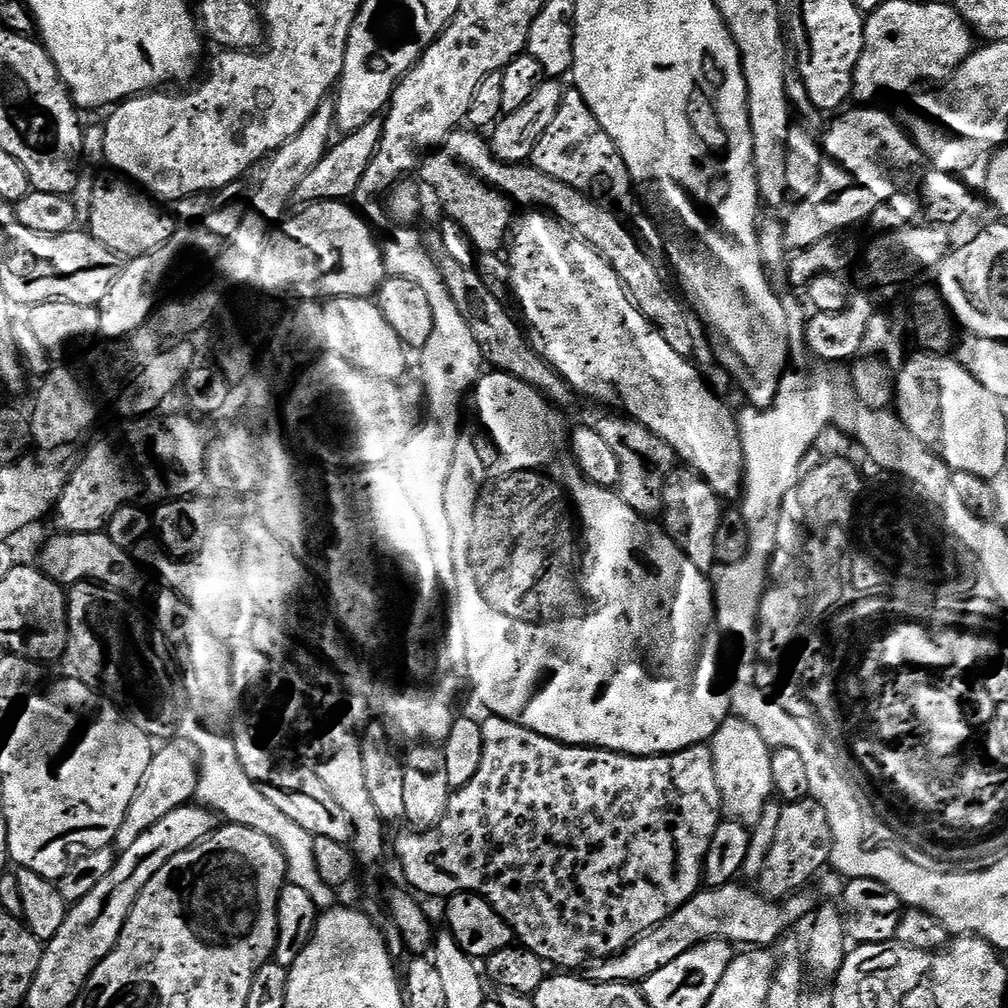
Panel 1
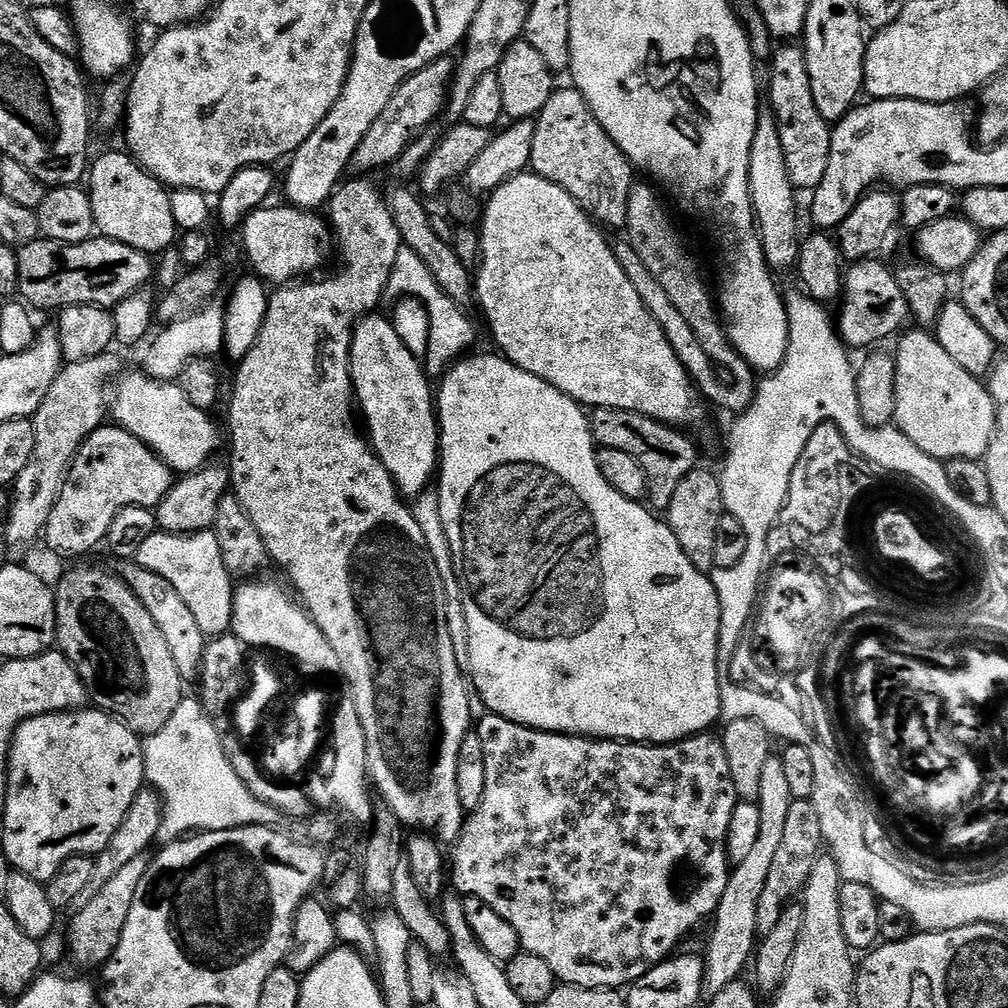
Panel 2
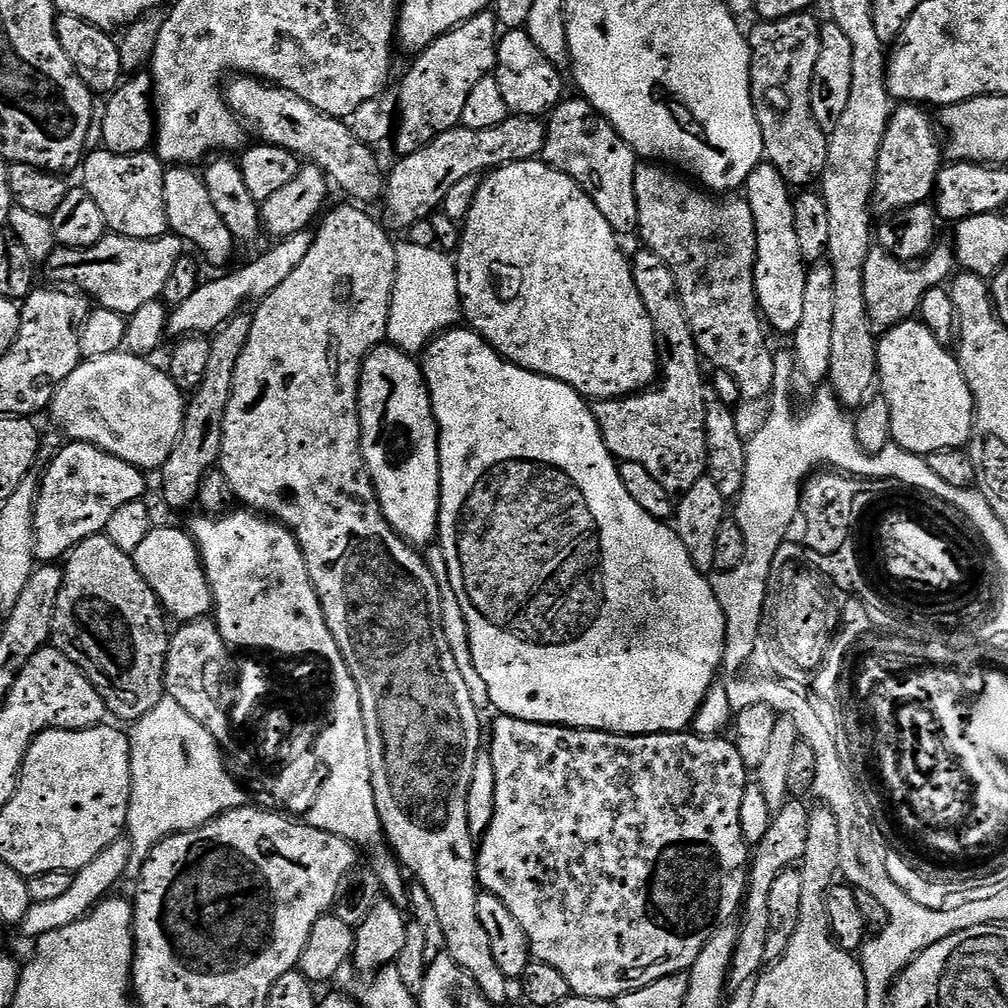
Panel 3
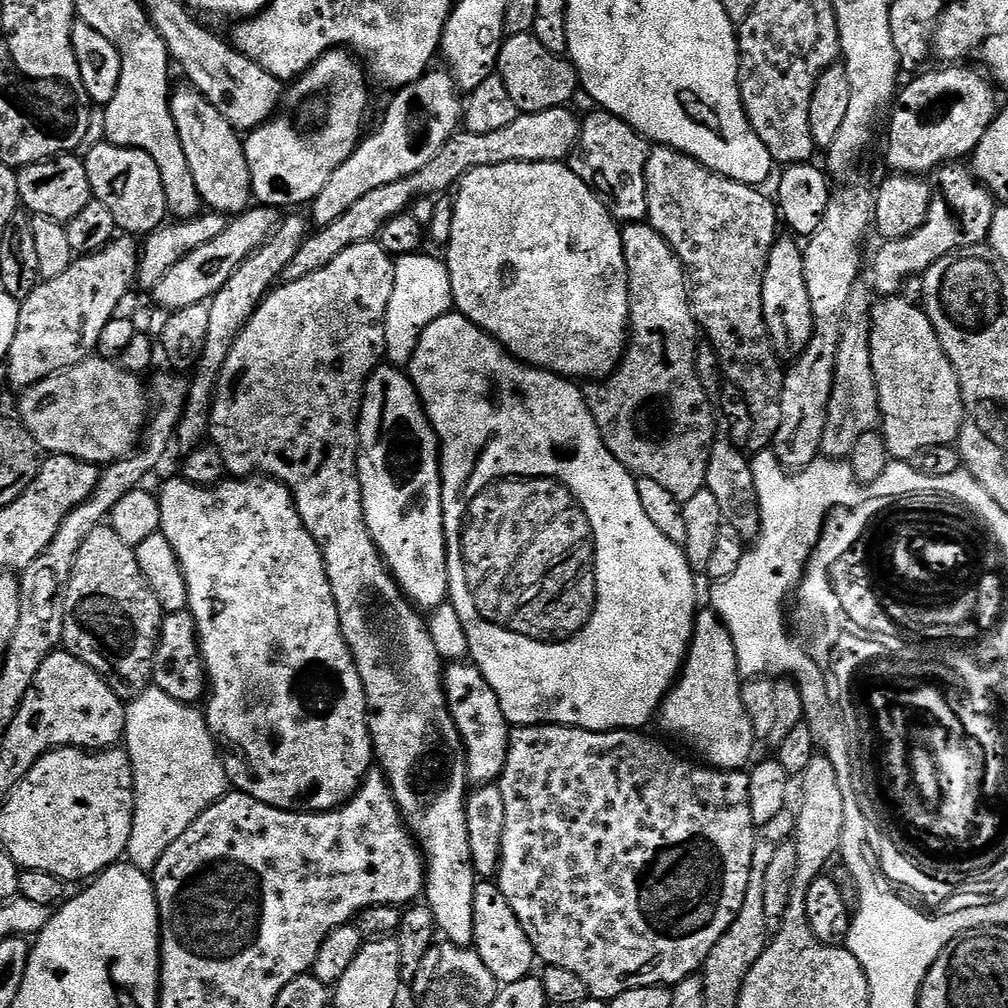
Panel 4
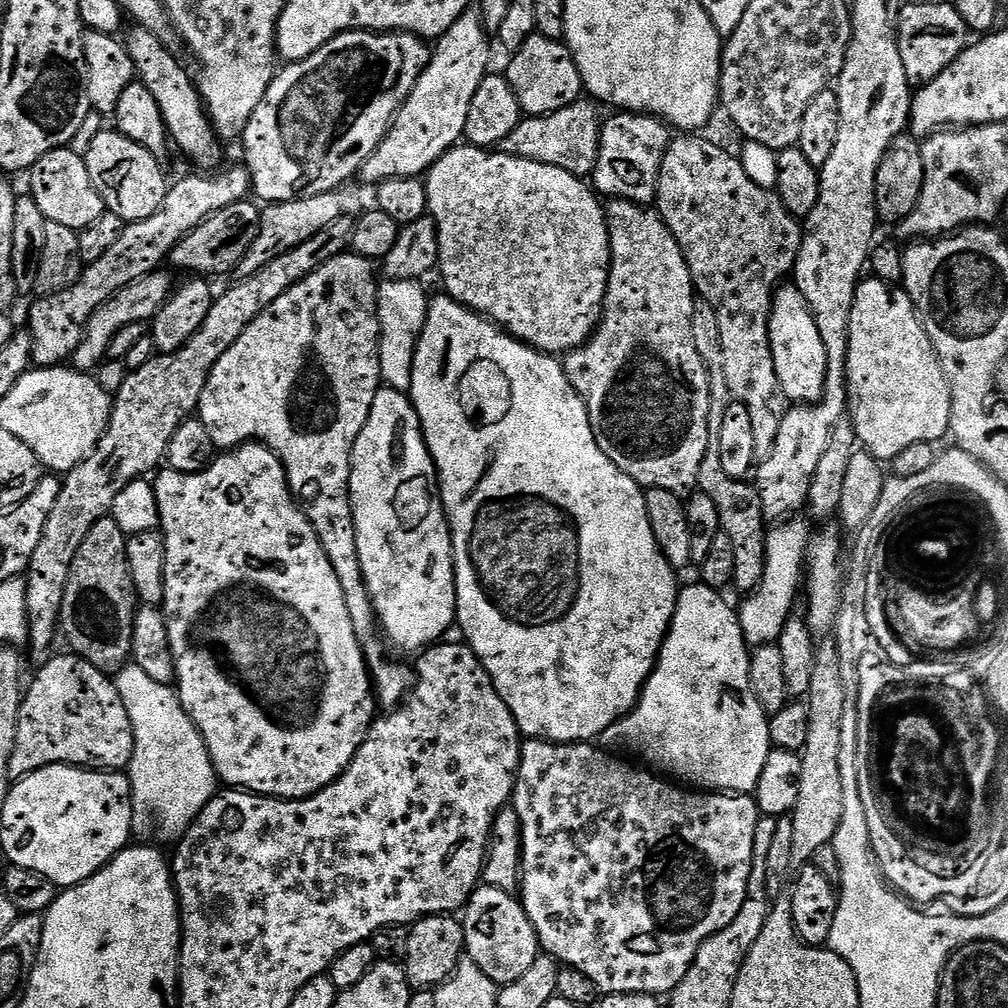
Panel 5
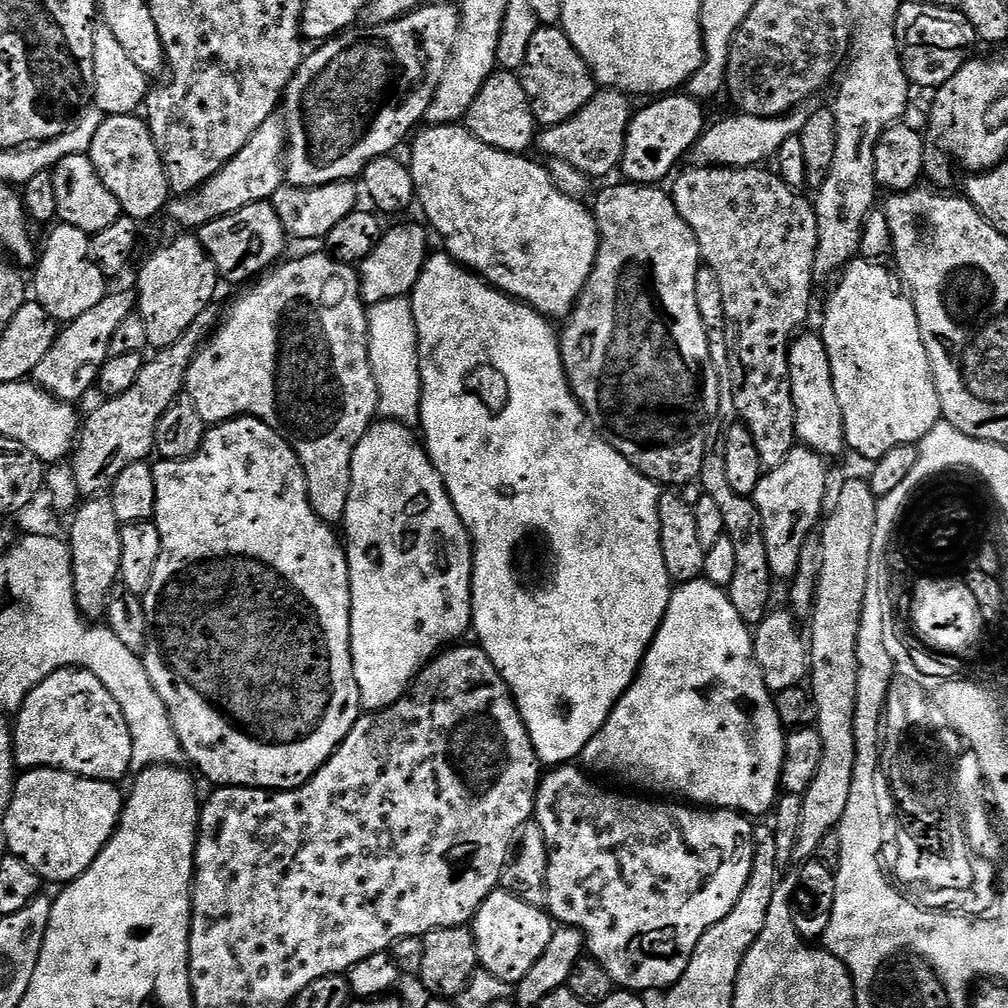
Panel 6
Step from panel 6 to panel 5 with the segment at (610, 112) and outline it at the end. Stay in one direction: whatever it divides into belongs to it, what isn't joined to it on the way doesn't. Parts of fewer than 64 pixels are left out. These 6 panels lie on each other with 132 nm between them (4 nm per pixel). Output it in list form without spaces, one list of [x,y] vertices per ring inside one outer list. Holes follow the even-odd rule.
[[[591,99],[575,100],[566,110],[558,110],[545,116],[524,116],[514,126],[514,131],[506,134],[499,144],[499,151],[508,156],[517,156],[530,162],[542,162],[546,166],[558,166],[570,174],[581,178],[591,177],[598,162],[602,116],[596,113],[597,105]]]

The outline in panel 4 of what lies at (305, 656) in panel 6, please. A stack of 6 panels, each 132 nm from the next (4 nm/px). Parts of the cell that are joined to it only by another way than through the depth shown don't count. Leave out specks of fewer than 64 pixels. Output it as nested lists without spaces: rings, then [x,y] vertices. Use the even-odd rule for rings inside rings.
[[[257,474],[247,478],[228,478],[215,486],[191,484],[183,478],[168,480],[158,488],[158,499],[160,531],[163,532],[166,542],[174,546],[174,554],[178,554],[178,562],[186,578],[187,611],[192,613],[196,623],[196,632],[200,636],[200,653],[204,659],[204,671],[208,673],[210,685],[210,691],[206,696],[208,729],[212,731],[219,747],[223,749],[222,763],[228,775],[229,785],[235,791],[245,792],[248,796],[258,798],[258,802],[266,802],[275,808],[292,810],[303,805],[300,804],[303,800],[308,800],[306,808],[309,812],[333,812],[356,795],[356,791],[360,789],[365,776],[374,764],[372,735],[368,729],[368,699],[352,652],[340,629],[338,606],[334,602],[334,594],[324,569],[320,547],[316,545],[314,538],[306,530],[302,518],[297,514],[292,493],[279,480]],[[307,676],[317,676],[324,683],[324,693],[321,696],[312,697],[311,686],[300,684],[300,680],[306,679]]]

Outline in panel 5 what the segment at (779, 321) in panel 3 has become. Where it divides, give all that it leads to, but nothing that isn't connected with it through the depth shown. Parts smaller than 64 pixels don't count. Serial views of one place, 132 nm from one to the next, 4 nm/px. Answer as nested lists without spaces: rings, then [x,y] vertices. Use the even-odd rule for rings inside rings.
[[[784,282],[776,289],[768,328],[774,371],[786,400],[792,404],[816,403],[826,386],[826,346],[818,334],[818,322],[814,322],[814,314],[795,283]]]

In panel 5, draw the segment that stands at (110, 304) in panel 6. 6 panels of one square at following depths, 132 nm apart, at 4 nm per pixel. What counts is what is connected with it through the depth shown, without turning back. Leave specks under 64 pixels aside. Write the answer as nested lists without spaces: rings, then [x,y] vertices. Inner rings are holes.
[[[157,270],[150,274],[142,274],[142,278],[122,286],[105,304],[98,306],[98,310],[88,320],[78,350],[72,355],[71,363],[79,371],[91,373],[100,368],[110,350],[110,342],[114,342],[114,334],[118,334],[118,330],[126,330],[126,326],[131,324],[147,325],[158,314],[158,310],[162,310],[162,306],[174,291],[171,276],[173,273],[164,271]]]

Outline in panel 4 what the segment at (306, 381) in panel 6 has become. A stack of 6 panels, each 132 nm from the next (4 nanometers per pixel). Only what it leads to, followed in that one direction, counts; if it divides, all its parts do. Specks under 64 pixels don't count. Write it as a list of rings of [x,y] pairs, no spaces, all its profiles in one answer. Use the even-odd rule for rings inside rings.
[[[367,240],[342,250],[342,254],[338,254],[338,258],[334,258],[334,262],[330,262],[330,266],[326,266],[322,270],[314,270],[314,274],[306,274],[306,278],[298,278],[298,282],[281,283],[279,286],[273,287],[261,302],[260,309],[250,318],[250,322],[234,342],[234,346],[230,350],[230,358],[226,358],[226,366],[222,366],[222,374],[216,384],[216,397],[212,399],[208,431],[211,443],[215,444],[217,450],[222,454],[228,472],[233,477],[247,478],[259,474],[279,480],[280,483],[286,485],[288,491],[292,493],[292,500],[296,503],[297,514],[302,518],[306,530],[314,538],[316,545],[320,547],[320,553],[324,559],[324,569],[334,594],[334,602],[338,606],[340,629],[352,652],[356,669],[362,678],[362,686],[366,690],[368,729],[372,735],[374,756],[378,761],[379,771],[383,772],[384,777],[388,779],[392,797],[398,806],[400,815],[404,818],[404,824],[419,843],[422,860],[426,865],[426,896],[428,892],[426,903],[434,914],[434,922],[439,935],[449,944],[471,949],[474,938],[474,890],[478,883],[478,877],[470,858],[470,842],[468,841],[466,814],[464,813],[464,806],[470,791],[468,758],[460,739],[460,731],[456,728],[451,712],[448,711],[448,695],[444,692],[446,664],[441,660],[438,649],[434,646],[434,638],[430,638],[425,617],[420,617],[423,615],[418,611],[416,605],[404,595],[404,591],[392,577],[392,571],[385,566],[384,557],[376,549],[374,538],[370,538],[370,530],[364,521],[360,475],[356,469],[360,403],[364,401],[364,387],[368,379],[371,378],[372,371],[381,367],[382,361],[385,359],[386,326],[384,319],[386,310],[390,306],[390,294],[394,294],[395,269],[394,258],[390,254],[386,254],[386,250],[382,250],[379,242]]]

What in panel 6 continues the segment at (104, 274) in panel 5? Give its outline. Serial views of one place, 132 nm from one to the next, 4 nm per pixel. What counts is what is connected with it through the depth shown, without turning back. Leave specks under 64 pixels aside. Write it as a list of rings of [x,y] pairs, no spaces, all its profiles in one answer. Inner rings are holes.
[[[276,118],[262,122],[262,126],[246,142],[246,146],[242,146],[242,150],[238,150],[238,154],[234,154],[234,158],[230,158],[230,162],[226,162],[226,166],[222,166],[222,170],[218,170],[218,174],[214,174],[201,188],[195,188],[187,196],[169,199],[167,215],[172,215],[173,222],[184,227],[181,229],[198,230],[202,226],[206,226],[206,222],[214,222],[214,218],[234,214],[234,210],[242,210],[242,206],[271,201],[272,195],[285,183],[285,156],[286,133],[283,123]]]

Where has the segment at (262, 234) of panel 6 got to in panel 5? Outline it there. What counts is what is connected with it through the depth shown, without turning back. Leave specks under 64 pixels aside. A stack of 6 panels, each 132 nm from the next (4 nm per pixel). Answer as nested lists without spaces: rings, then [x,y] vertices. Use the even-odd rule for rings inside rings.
[[[251,199],[240,200],[234,206],[226,206],[226,210],[218,210],[206,218],[206,222],[194,226],[194,230],[190,230],[190,234],[183,236],[178,246],[174,246],[171,267],[188,272],[184,274],[199,274],[204,278],[235,273],[238,262],[246,258],[246,250],[250,250],[250,246],[254,246],[254,238],[258,238],[261,209],[255,206]]]

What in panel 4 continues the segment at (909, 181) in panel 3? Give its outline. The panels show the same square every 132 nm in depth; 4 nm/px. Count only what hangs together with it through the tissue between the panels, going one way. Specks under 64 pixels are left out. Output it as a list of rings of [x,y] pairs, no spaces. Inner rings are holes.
[[[964,64],[944,66],[942,70],[934,70],[914,79],[906,87],[903,85],[890,110],[892,114],[886,146],[886,162],[891,167],[889,169],[896,174],[928,174],[941,164],[969,157],[996,120],[998,103],[996,104],[995,91],[997,89],[993,81],[983,71]]]

